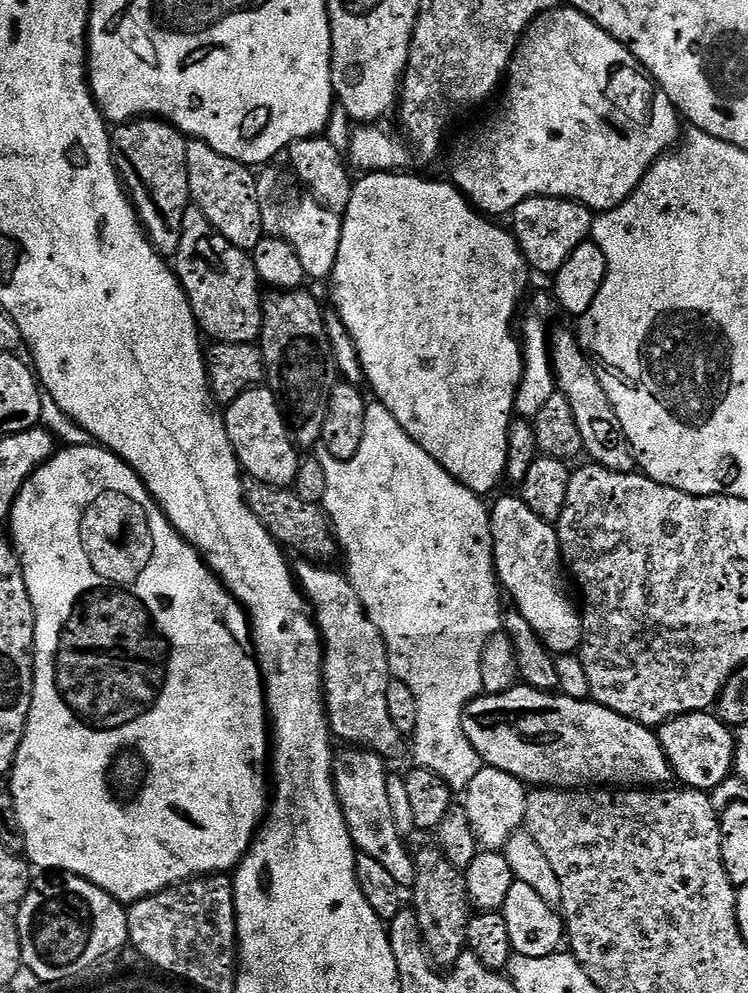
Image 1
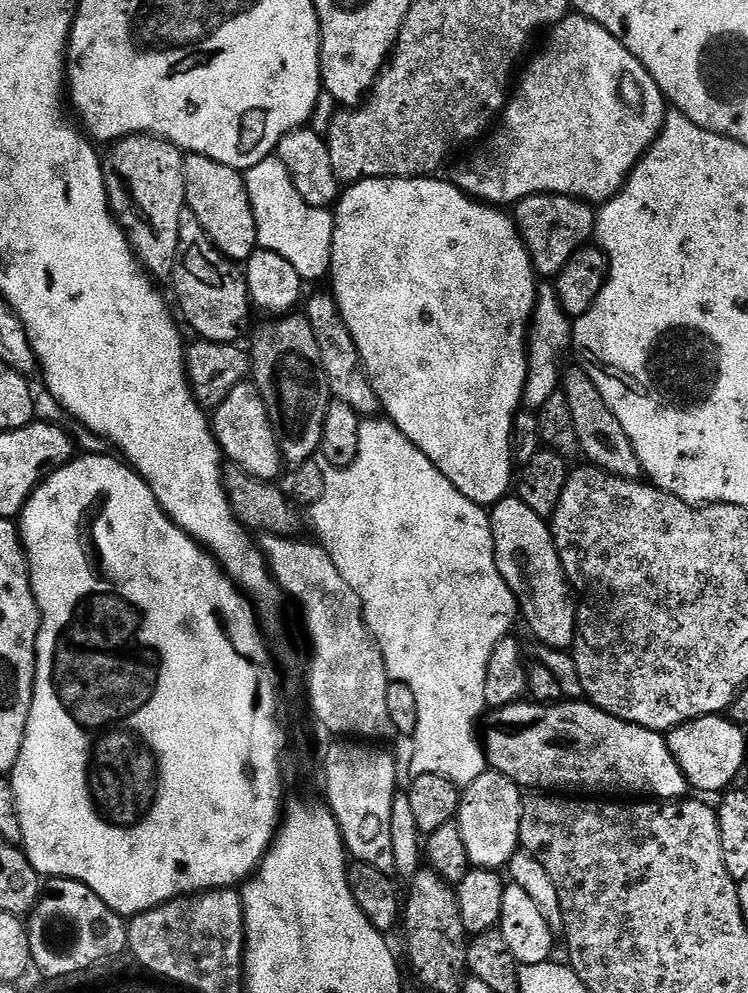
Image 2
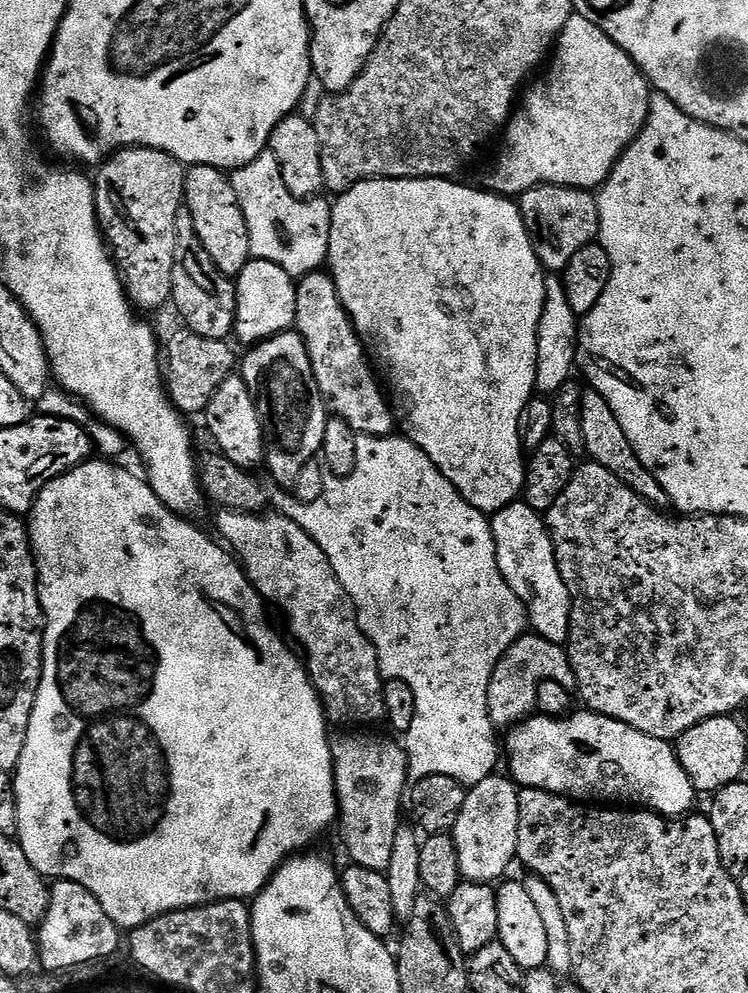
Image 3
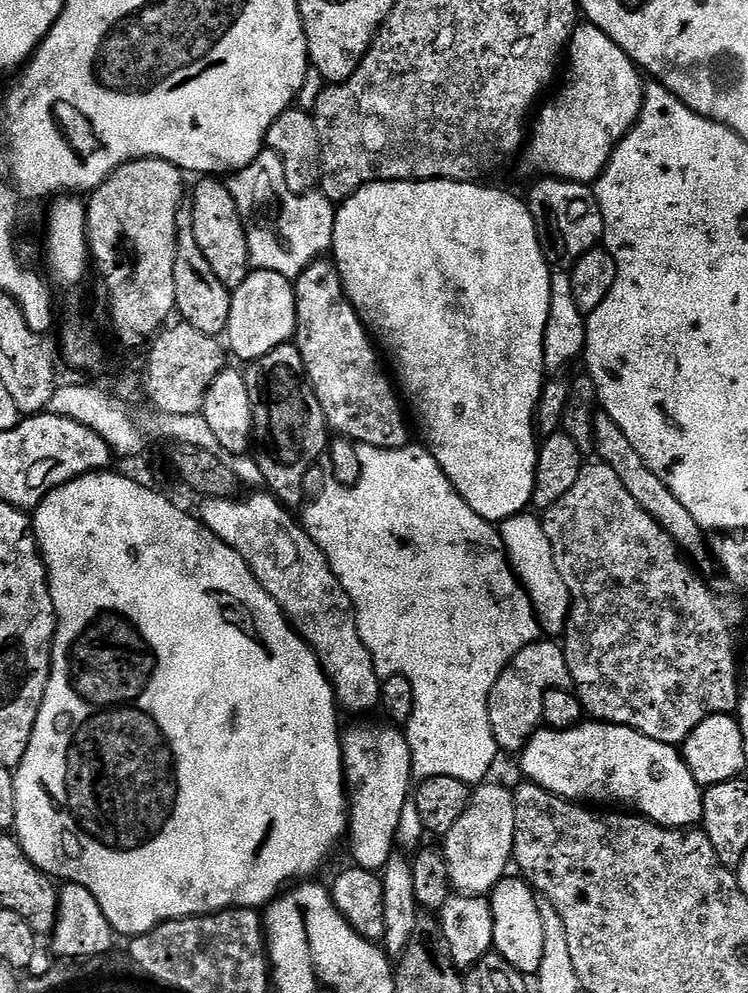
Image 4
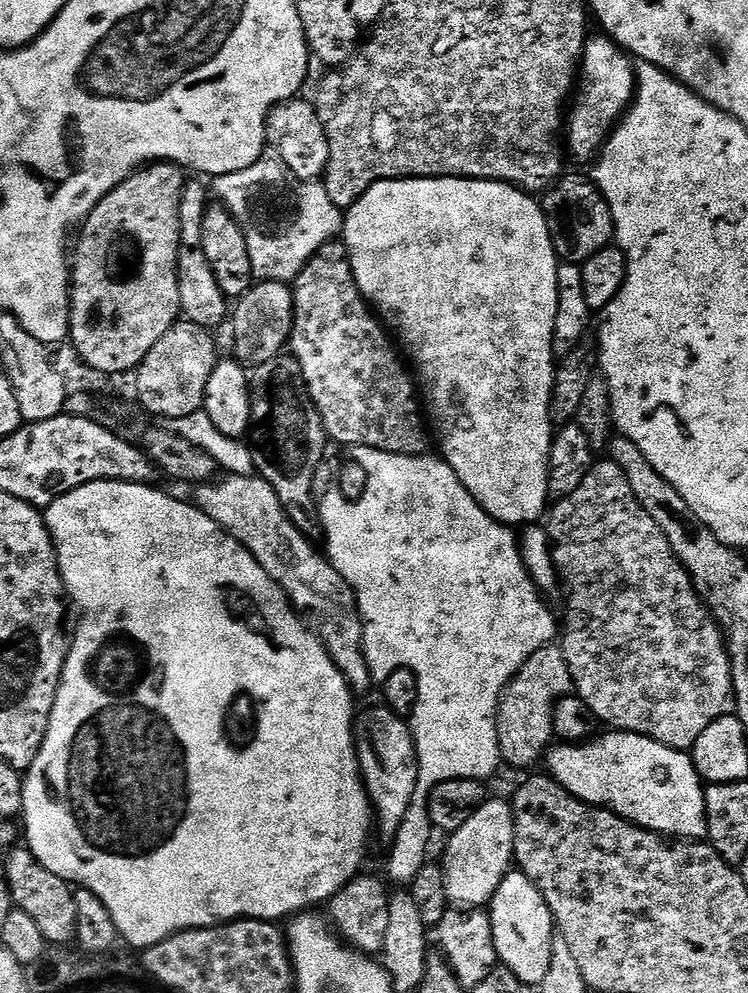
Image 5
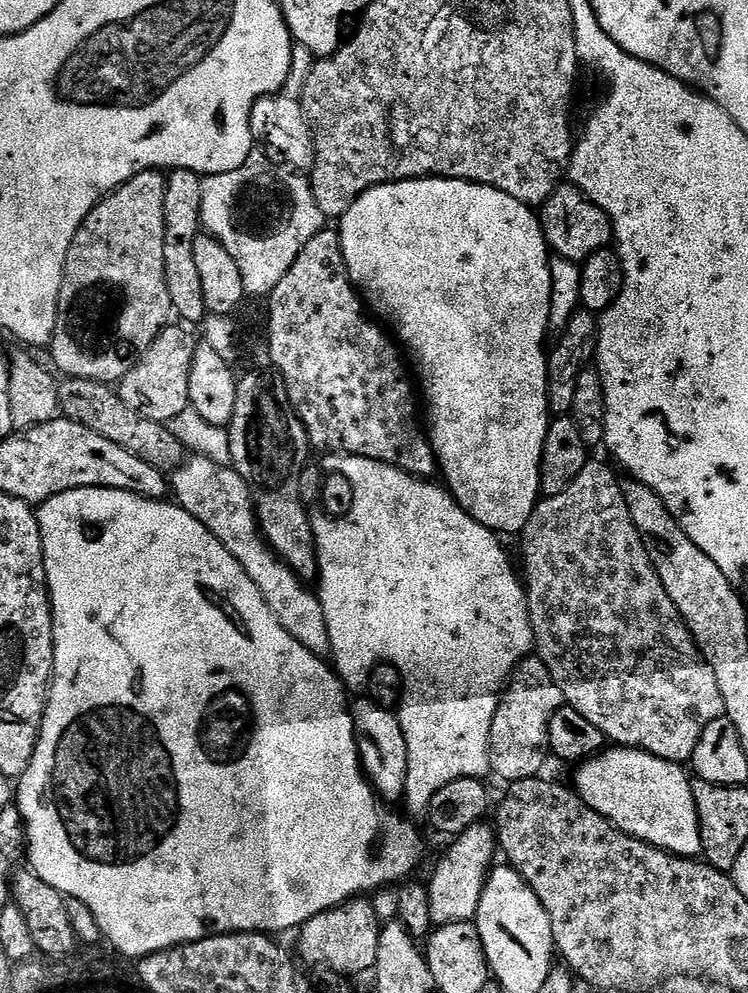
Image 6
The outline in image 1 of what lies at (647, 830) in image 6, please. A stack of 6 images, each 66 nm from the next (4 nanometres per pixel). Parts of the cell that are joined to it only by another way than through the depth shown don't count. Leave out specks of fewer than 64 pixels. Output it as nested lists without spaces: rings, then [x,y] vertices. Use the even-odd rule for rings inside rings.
[[[523,686],[502,694],[481,694],[464,708],[464,733],[487,767],[502,770],[528,786],[561,790],[651,790],[673,779],[659,735],[653,729],[619,716],[591,698],[539,692]]]

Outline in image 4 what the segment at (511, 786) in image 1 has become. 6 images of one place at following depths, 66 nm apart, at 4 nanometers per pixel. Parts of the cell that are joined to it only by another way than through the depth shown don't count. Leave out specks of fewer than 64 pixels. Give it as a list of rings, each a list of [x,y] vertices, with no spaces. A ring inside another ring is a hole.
[[[481,783],[473,791],[462,818],[458,818],[458,822],[454,822],[454,826],[442,840],[442,851],[448,863],[453,889],[460,894],[482,896],[491,893],[492,889],[505,879],[507,872],[504,871],[507,870],[508,864],[510,868],[513,863],[512,847],[514,846],[514,830],[516,829],[514,792],[511,787],[509,789],[503,788],[500,784],[492,783]]]

